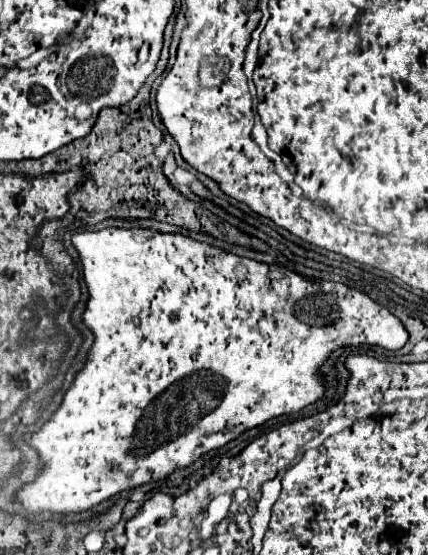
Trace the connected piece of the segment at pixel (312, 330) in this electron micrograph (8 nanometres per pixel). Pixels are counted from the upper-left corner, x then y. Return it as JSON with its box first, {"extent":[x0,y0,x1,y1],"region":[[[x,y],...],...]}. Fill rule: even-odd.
{"extent":[17,229,409,515],"region":[[[101,229],[101,231],[83,231],[73,237],[73,245],[77,247],[81,255],[81,265],[85,273],[85,283],[89,287],[89,303],[83,313],[85,325],[95,333],[95,343],[89,353],[89,363],[85,369],[77,375],[75,383],[67,391],[61,407],[55,411],[53,419],[47,421],[39,433],[25,437],[31,447],[35,447],[41,453],[43,469],[37,475],[37,479],[29,485],[25,485],[21,491],[17,491],[17,501],[23,503],[25,511],[37,513],[37,511],[51,511],[59,515],[67,513],[81,513],[87,511],[101,501],[107,501],[119,491],[133,489],[139,485],[149,483],[151,479],[163,479],[171,471],[179,467],[187,467],[193,461],[197,461],[203,453],[213,451],[217,447],[223,447],[231,439],[239,437],[243,431],[253,429],[273,417],[289,415],[295,411],[301,411],[309,403],[315,403],[325,387],[319,373],[319,367],[325,363],[331,351],[337,347],[351,347],[351,345],[377,345],[387,347],[389,351],[399,351],[407,339],[409,333],[403,327],[403,323],[385,307],[377,305],[373,299],[369,299],[365,293],[351,289],[341,283],[331,281],[309,281],[295,271],[277,267],[277,265],[265,265],[253,259],[237,257],[231,253],[225,253],[217,247],[211,247],[207,243],[193,241],[185,235],[171,235],[171,233],[157,233],[153,229]]]}

